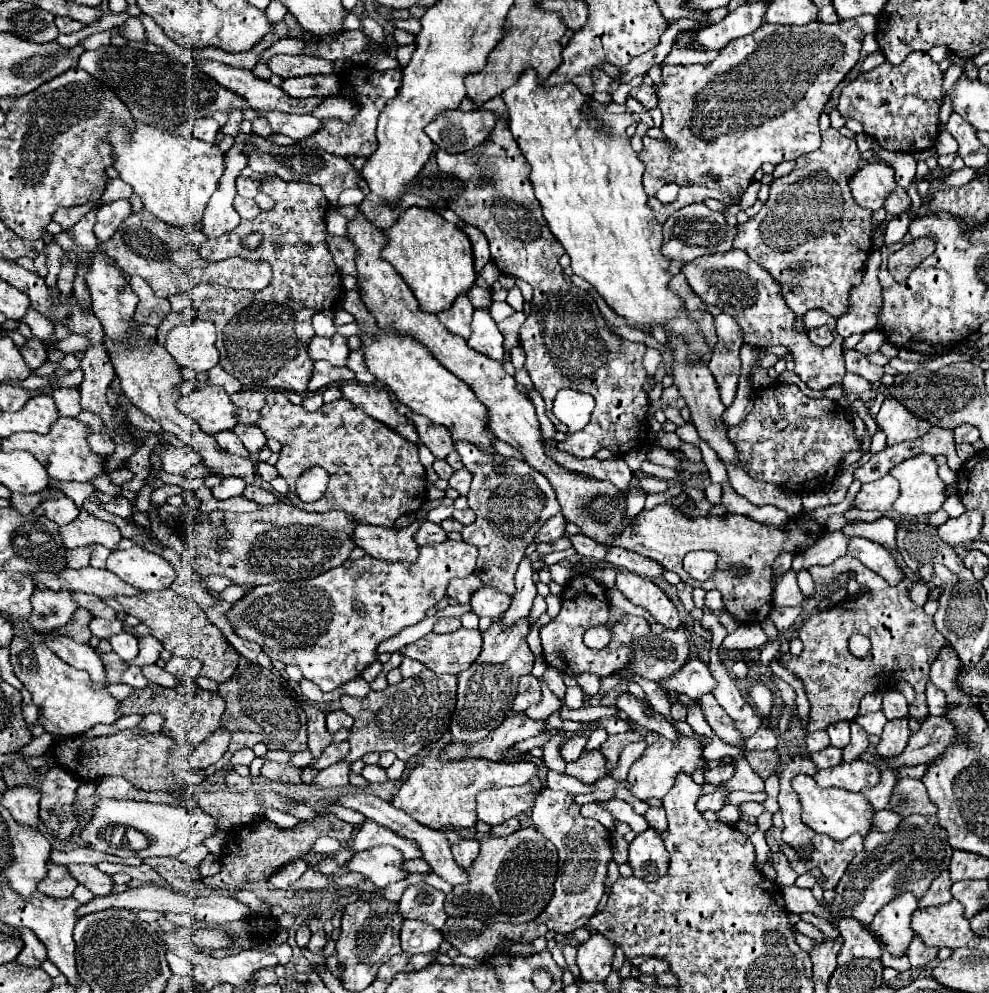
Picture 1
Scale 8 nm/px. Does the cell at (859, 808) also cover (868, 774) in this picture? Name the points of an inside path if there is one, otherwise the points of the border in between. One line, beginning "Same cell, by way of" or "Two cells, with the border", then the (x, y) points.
Two cells, with the border (813, 776), (813, 779), (815, 779), (815, 781), (821, 787), (839, 788), (847, 791), (852, 791), (853, 793), (861, 792)

